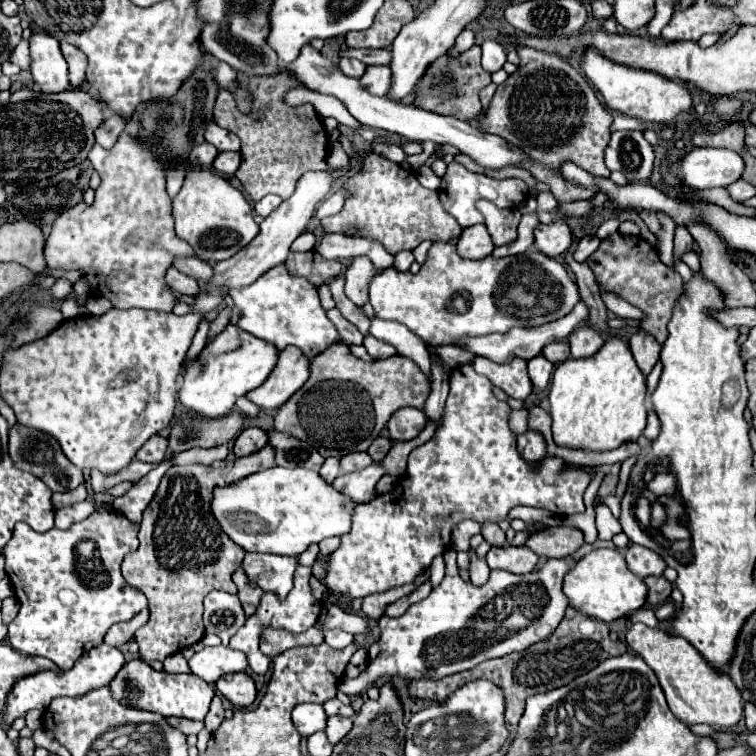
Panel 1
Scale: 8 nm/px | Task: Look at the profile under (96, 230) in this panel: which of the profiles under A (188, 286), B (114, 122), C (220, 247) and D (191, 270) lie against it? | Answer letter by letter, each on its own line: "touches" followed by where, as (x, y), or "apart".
A: touches (165, 279)
B: touches (113, 145)
C: touches (175, 231)
D: touches (181, 256)

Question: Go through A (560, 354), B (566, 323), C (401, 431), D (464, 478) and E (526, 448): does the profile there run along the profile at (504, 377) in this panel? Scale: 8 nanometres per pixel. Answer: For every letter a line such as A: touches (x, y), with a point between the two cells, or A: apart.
A: apart
B: touches (501, 363)
C: apart
D: touches (483, 375)
E: apart

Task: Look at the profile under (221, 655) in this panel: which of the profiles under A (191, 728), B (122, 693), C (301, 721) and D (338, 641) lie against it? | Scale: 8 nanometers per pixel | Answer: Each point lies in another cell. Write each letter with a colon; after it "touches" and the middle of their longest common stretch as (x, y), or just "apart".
A: apart
B: touches (203, 679)
C: apart
D: apart

